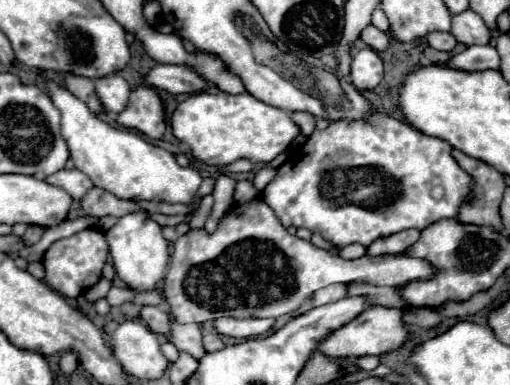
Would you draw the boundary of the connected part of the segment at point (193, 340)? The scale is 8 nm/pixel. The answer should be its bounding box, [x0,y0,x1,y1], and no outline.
[168,316,206,360]

